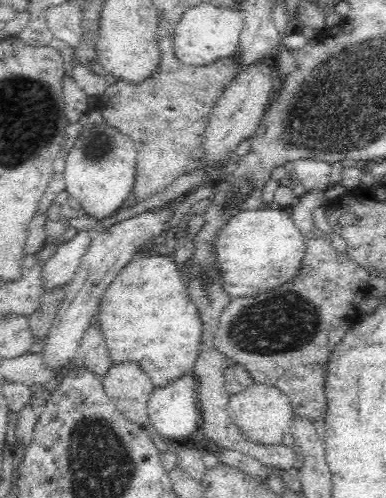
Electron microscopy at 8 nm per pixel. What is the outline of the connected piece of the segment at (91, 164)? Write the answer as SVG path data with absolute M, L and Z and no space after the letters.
M107 122L86 125L77 135L66 156L61 174L69 197L80 203L80 213L105 219L117 211L131 194L135 181L136 147L116 127Z

